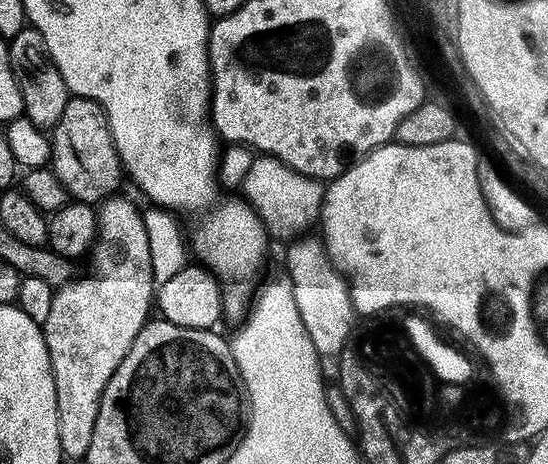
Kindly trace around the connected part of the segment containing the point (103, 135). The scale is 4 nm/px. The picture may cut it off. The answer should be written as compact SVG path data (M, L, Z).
M71 96L64 115L55 123L50 142L50 160L56 179L78 203L101 203L115 196L124 182L122 160L110 134L110 121L99 101Z

